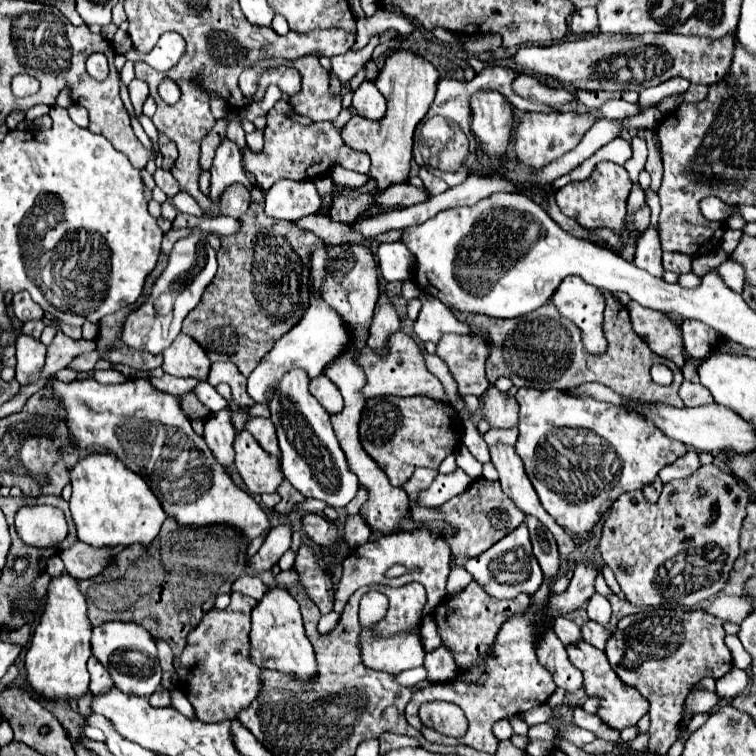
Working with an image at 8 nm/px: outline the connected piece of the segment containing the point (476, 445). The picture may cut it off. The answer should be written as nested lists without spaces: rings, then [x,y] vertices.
[[[465,422],[465,432],[463,432],[463,446],[467,446],[467,450],[479,460],[479,462],[491,462],[491,456],[489,456],[489,446],[485,444],[483,436],[479,434],[477,426],[473,422]]]

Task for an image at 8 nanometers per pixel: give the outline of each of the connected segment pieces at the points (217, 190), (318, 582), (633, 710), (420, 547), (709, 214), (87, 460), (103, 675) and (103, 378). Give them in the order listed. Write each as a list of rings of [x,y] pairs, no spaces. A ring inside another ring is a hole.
[[[223,138],[215,150],[215,158],[211,164],[211,200],[217,202],[225,188],[239,182],[239,178],[247,178],[241,166],[241,152],[237,144],[229,138]]]
[[[303,544],[293,568],[299,572],[301,586],[307,590],[311,600],[319,606],[322,615],[329,614],[333,610],[333,584],[331,584],[331,574],[323,572],[317,564],[315,552]]]
[[[579,642],[579,644],[567,646],[567,654],[569,654],[571,664],[583,672],[583,688],[585,688],[587,696],[599,700],[597,716],[607,726],[611,726],[615,730],[623,730],[627,726],[635,726],[649,712],[649,702],[633,686],[627,686],[619,680],[619,676],[613,672],[613,668],[607,662],[607,656],[601,650],[593,648],[587,642]]]
[[[415,530],[415,532],[383,536],[377,542],[369,542],[369,544],[363,544],[363,546],[355,548],[353,552],[363,552],[363,554],[357,554],[357,556],[351,554],[343,562],[343,576],[341,576],[339,588],[335,592],[335,612],[337,614],[343,612],[347,600],[351,598],[351,594],[355,590],[359,590],[361,586],[369,586],[369,584],[387,584],[387,586],[403,586],[407,582],[423,584],[425,590],[427,590],[427,604],[425,604],[423,616],[431,614],[433,608],[441,602],[441,598],[447,596],[445,582],[447,582],[447,576],[449,576],[451,548],[449,548],[449,542],[445,538],[441,538],[439,534],[431,534],[431,532],[425,532],[425,530]],[[393,564],[403,564],[405,568],[409,568],[409,574],[389,580],[385,576],[385,572]]]
[[[707,196],[701,200],[699,206],[706,220],[721,222],[721,224],[727,222],[727,218],[729,218],[729,214],[733,210],[729,204],[725,204],[723,200],[719,200],[717,196]]]
[[[89,454],[77,462],[71,472],[71,514],[77,526],[79,540],[101,548],[121,544],[151,544],[161,530],[167,514],[163,512],[157,496],[151,492],[147,482],[131,472],[113,454]]]
[[[89,658],[89,662],[87,662],[87,670],[89,670],[89,674],[91,674],[91,684],[89,684],[89,690],[93,692],[93,694],[101,694],[101,692],[105,692],[105,690],[109,690],[109,686],[113,686],[113,680],[111,680],[111,676],[109,676],[109,672],[103,668],[103,664],[99,664],[97,662],[97,658]]]
[[[97,370],[95,372],[95,380],[101,384],[121,384],[127,378],[123,374],[119,374],[117,370]]]

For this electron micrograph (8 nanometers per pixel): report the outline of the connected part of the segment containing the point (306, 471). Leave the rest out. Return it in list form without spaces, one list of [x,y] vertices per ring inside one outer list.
[[[301,368],[289,370],[281,378],[279,386],[273,390],[269,406],[271,406],[271,422],[275,424],[277,438],[279,438],[279,448],[281,448],[281,468],[283,468],[283,474],[289,480],[289,484],[293,488],[297,488],[305,498],[323,500],[333,508],[347,506],[355,498],[355,494],[359,490],[359,480],[357,480],[357,476],[353,472],[349,472],[349,464],[345,460],[345,454],[341,452],[341,446],[337,444],[337,436],[335,436],[335,432],[331,428],[329,414],[325,412],[325,408],[309,392],[309,376],[307,376],[307,372],[301,370]]]

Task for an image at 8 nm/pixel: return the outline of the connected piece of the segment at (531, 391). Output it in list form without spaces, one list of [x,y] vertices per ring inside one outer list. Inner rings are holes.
[[[519,388],[515,394],[521,412],[519,412],[519,440],[515,444],[515,452],[521,456],[525,464],[525,472],[543,504],[543,508],[555,518],[555,522],[585,540],[593,526],[601,520],[601,516],[611,508],[613,500],[617,500],[623,492],[643,490],[653,484],[659,470],[673,464],[681,458],[687,448],[685,444],[677,444],[677,440],[669,440],[651,420],[641,418],[625,408],[615,408],[613,404],[603,404],[601,400],[581,396],[575,398],[565,390],[535,390],[535,388]],[[559,428],[585,428],[597,432],[605,440],[609,448],[613,448],[613,456],[617,456],[617,476],[613,476],[613,486],[605,492],[593,492],[593,496],[577,498],[575,480],[561,478],[559,464],[551,456],[553,448],[547,444],[547,434]],[[597,494],[597,496],[595,496]]]

